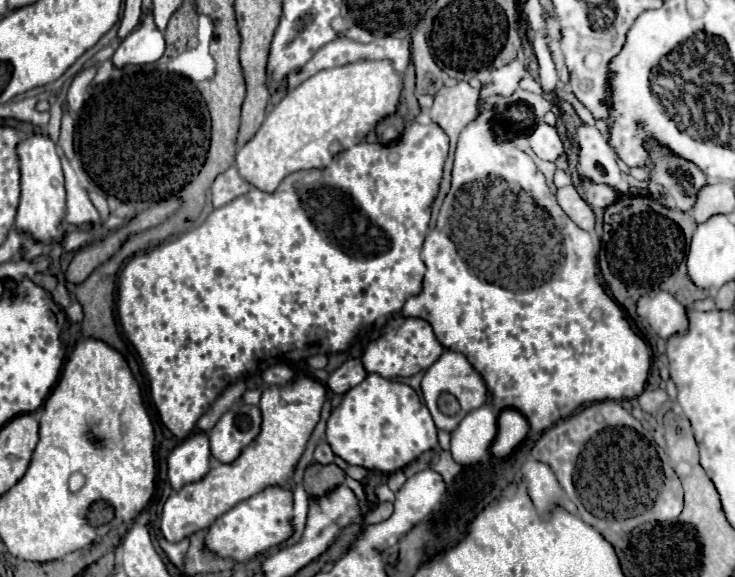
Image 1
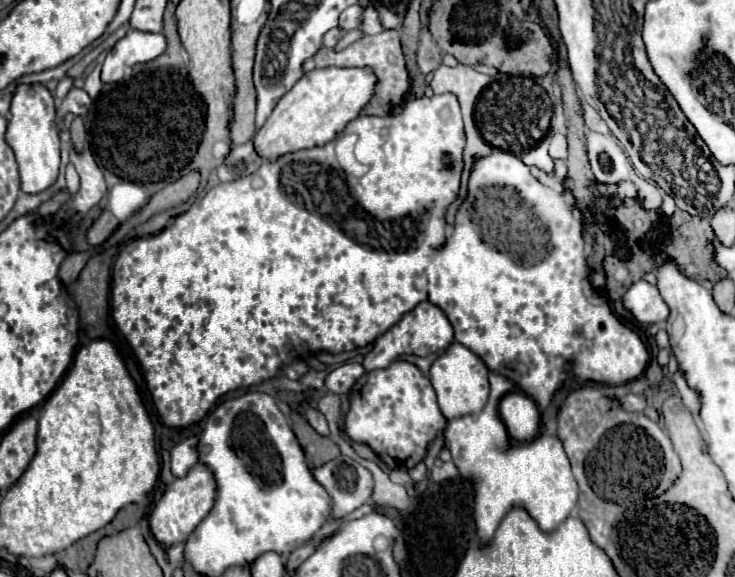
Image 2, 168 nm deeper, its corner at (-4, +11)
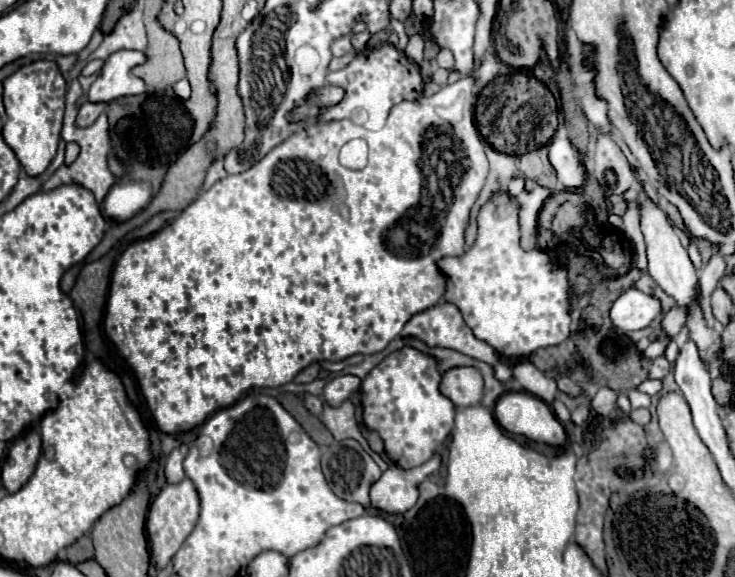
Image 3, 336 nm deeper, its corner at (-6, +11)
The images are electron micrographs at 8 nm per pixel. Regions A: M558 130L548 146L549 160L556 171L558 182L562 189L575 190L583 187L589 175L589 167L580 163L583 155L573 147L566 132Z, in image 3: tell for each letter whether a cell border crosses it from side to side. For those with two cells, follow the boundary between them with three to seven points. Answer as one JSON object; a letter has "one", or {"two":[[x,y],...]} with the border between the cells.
{"A":"one"}

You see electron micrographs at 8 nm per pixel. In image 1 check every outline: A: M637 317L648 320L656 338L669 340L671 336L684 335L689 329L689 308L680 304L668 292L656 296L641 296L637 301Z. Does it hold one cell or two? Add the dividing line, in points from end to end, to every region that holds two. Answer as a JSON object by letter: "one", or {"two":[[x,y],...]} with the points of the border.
{"A":"one"}

